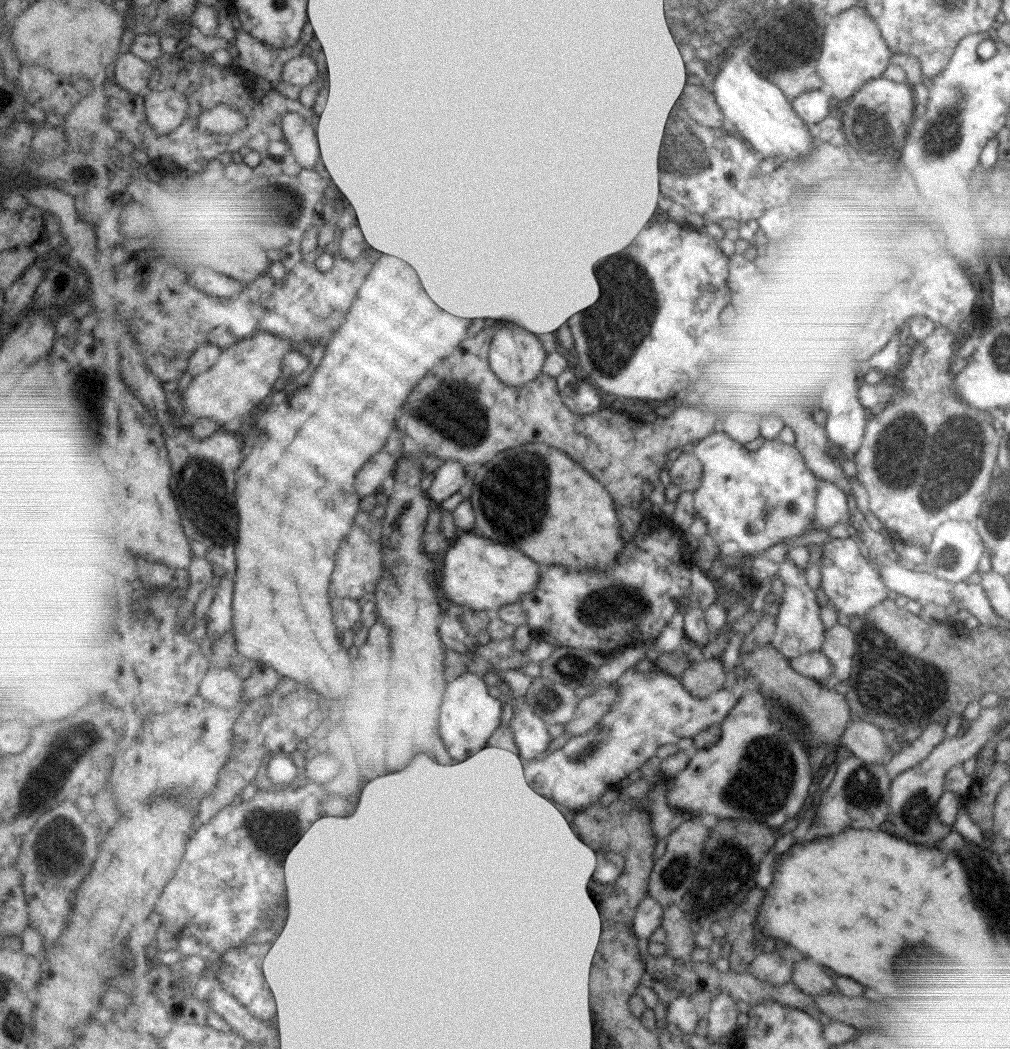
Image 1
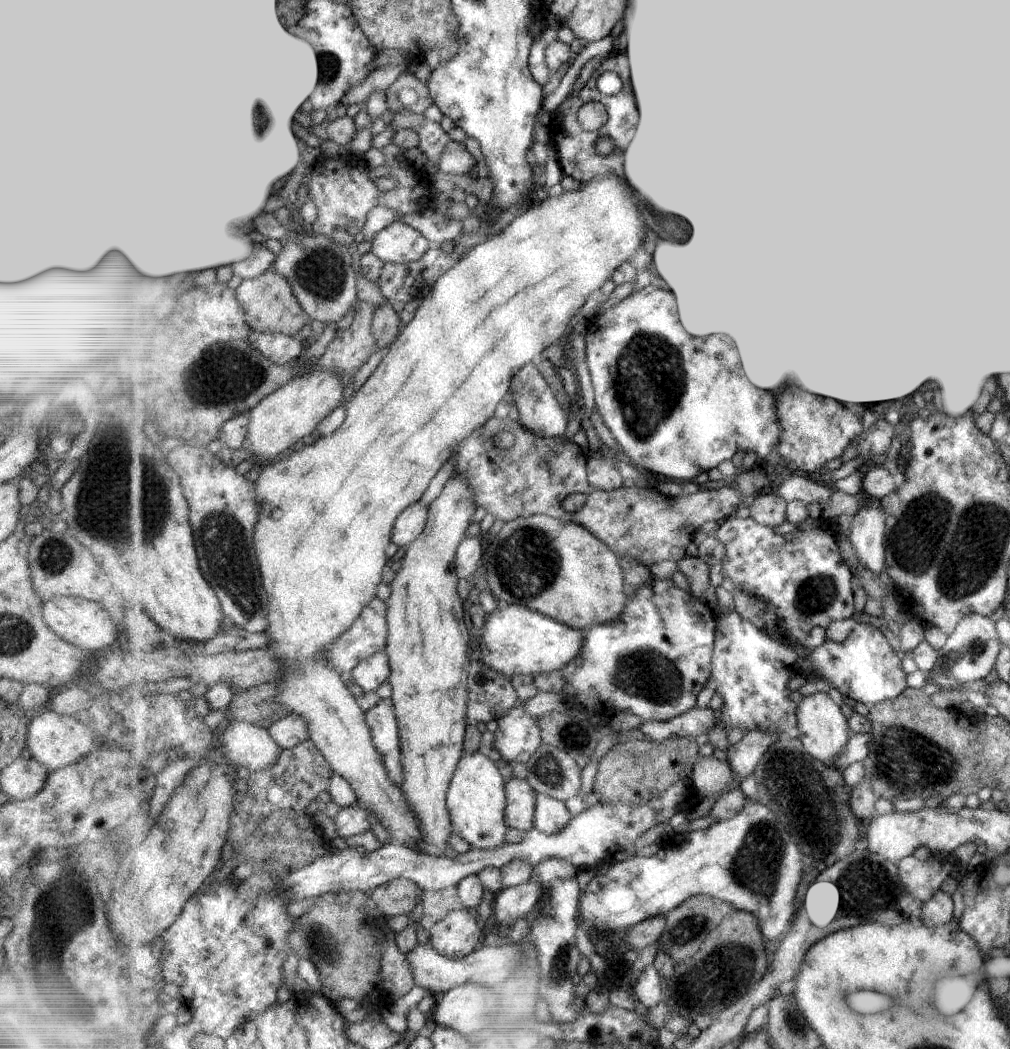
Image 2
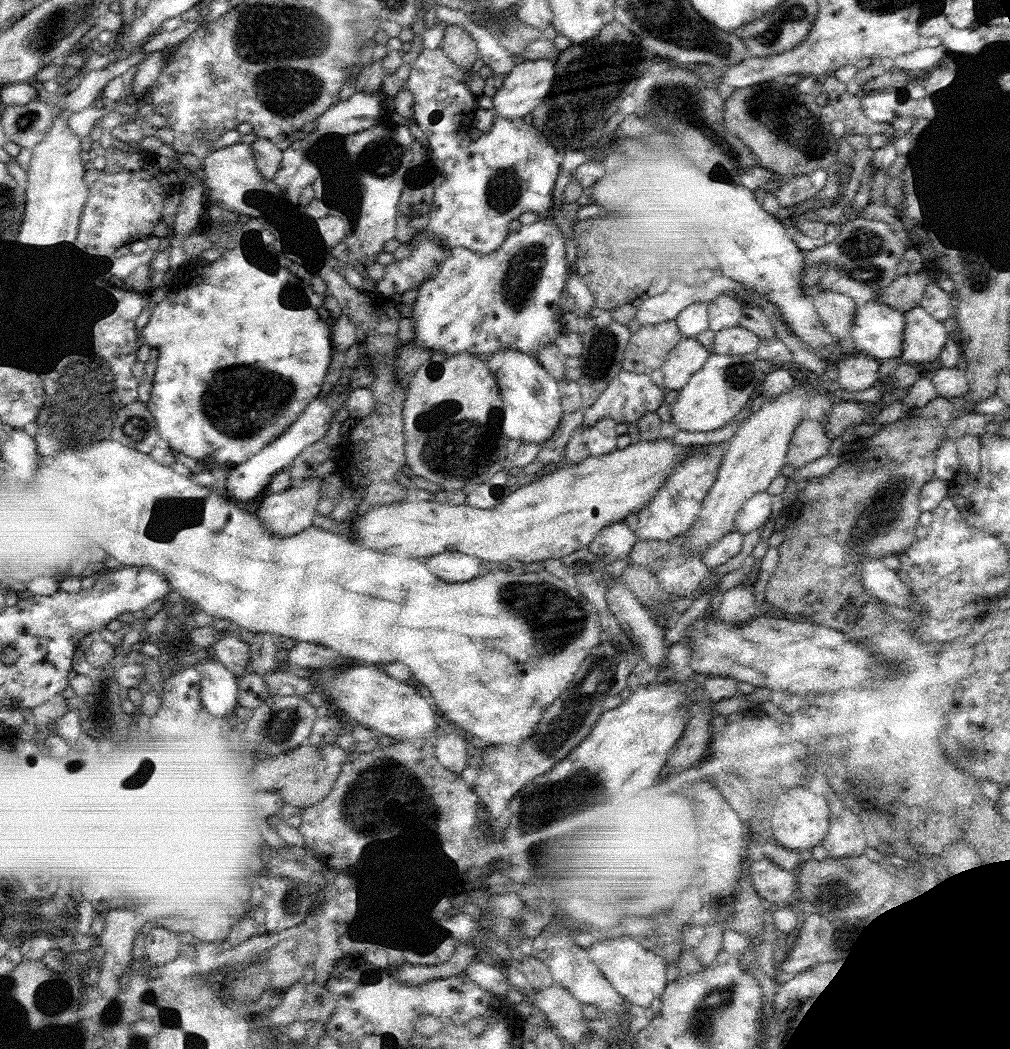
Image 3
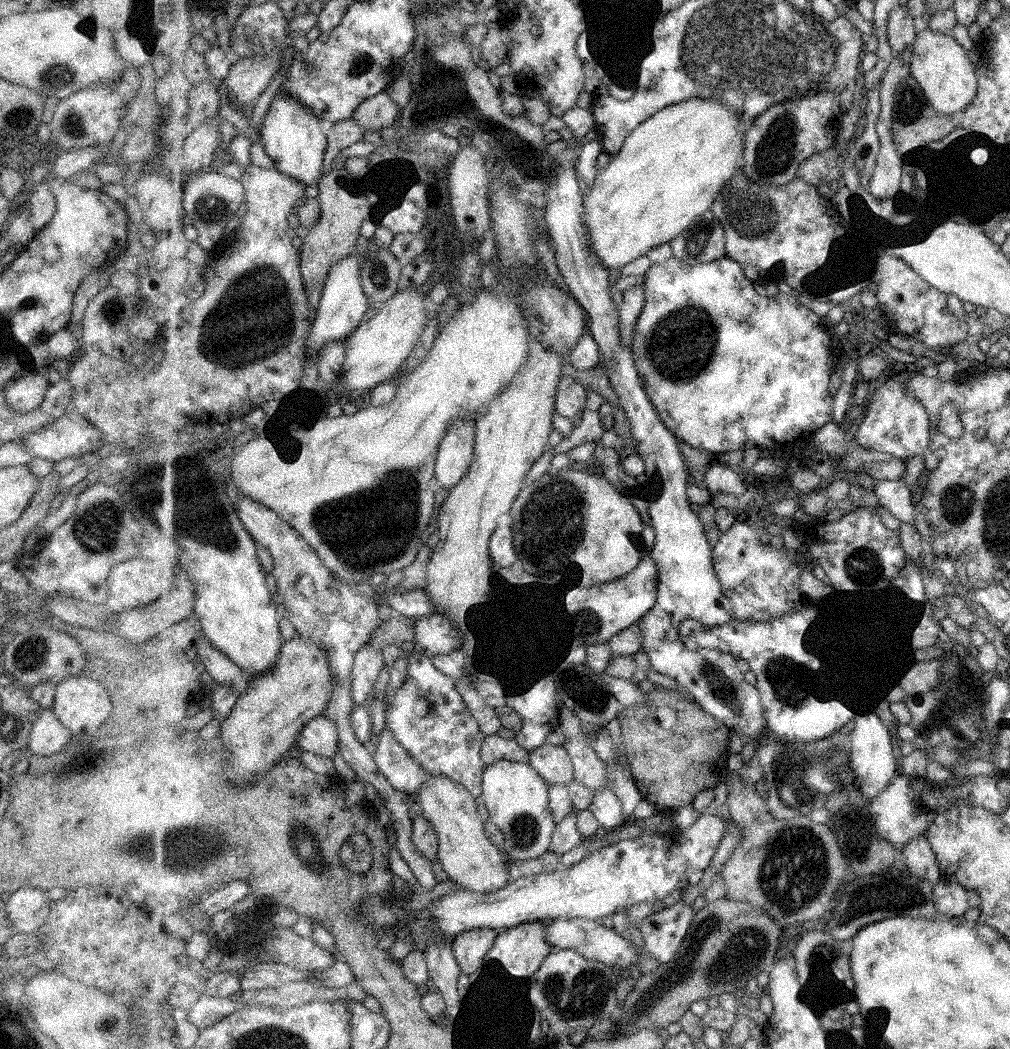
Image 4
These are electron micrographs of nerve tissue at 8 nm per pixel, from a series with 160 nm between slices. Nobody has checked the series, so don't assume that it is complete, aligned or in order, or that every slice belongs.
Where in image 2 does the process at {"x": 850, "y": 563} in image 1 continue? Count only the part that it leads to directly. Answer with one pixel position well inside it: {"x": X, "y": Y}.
{"x": 752, "y": 670}

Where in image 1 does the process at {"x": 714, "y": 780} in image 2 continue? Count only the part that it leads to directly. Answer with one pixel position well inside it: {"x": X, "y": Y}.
{"x": 706, "y": 677}

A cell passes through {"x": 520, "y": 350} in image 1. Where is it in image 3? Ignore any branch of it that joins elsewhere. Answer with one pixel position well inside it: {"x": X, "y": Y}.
{"x": 284, "y": 512}

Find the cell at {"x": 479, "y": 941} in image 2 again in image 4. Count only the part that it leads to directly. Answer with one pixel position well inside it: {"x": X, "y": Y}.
{"x": 471, "y": 949}

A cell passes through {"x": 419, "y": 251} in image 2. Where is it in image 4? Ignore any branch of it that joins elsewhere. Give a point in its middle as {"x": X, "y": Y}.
{"x": 402, "y": 217}

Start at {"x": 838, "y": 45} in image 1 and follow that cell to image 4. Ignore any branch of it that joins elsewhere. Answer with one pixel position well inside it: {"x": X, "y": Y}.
{"x": 944, "y": 68}

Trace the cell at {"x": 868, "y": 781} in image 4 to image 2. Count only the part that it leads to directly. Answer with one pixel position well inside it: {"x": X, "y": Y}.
{"x": 822, "y": 724}

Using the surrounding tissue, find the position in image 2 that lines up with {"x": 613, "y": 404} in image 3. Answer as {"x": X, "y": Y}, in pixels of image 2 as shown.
{"x": 511, "y": 718}

